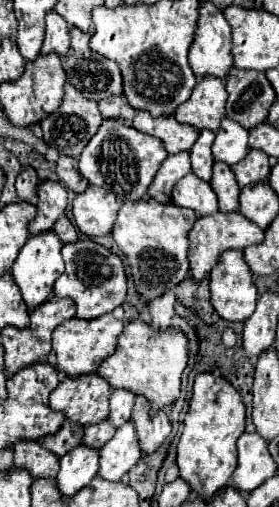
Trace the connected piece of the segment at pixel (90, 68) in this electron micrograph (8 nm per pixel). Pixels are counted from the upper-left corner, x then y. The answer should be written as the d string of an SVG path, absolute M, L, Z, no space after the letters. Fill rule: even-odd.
M70 29L70 51L68 57L62 61L68 81L78 87L78 91L86 99L102 101L112 95L122 95L122 77L118 65L108 59L94 59L88 49L90 31L76 31Z

